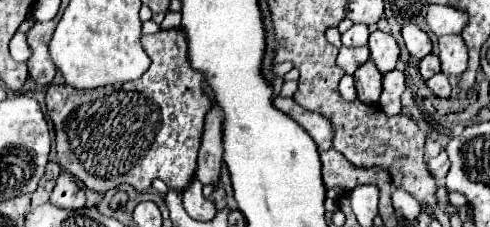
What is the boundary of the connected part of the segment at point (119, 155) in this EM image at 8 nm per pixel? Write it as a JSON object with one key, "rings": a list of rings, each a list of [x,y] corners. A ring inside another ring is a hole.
{"rings":[[[160,30],[156,34],[142,36],[142,48],[150,56],[152,64],[142,78],[134,82],[100,86],[94,90],[50,84],[46,90],[46,108],[56,130],[56,160],[86,188],[98,194],[104,194],[120,184],[130,184],[138,192],[144,192],[152,186],[154,178],[164,180],[170,190],[184,192],[196,172],[204,120],[214,106],[202,92],[202,74],[192,72],[192,66],[188,66],[188,46],[180,30]]]}

